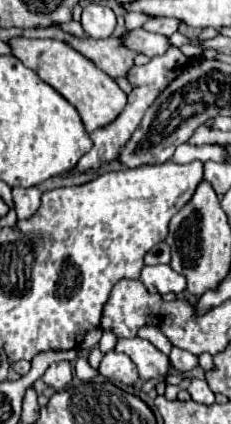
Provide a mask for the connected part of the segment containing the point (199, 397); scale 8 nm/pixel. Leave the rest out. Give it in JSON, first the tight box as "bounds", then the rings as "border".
{"bounds":[187,379,215,405],"border":[[[191,379],[191,385],[187,389],[191,393],[191,399],[195,403],[203,403],[203,405],[213,405],[215,403],[215,395],[209,389],[205,379]]]}

